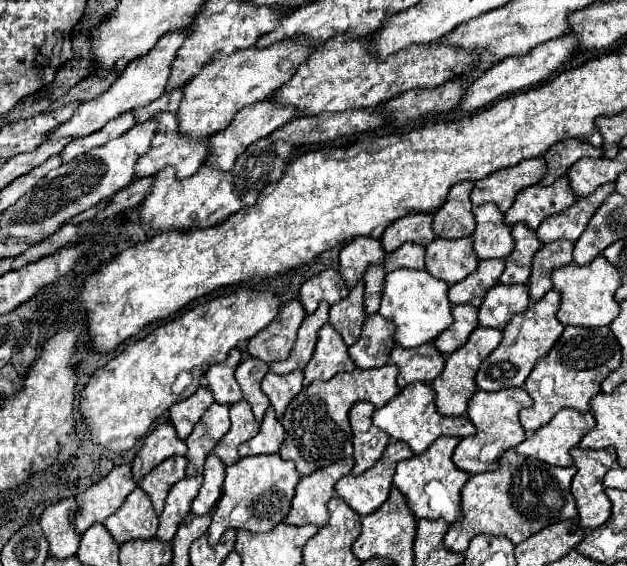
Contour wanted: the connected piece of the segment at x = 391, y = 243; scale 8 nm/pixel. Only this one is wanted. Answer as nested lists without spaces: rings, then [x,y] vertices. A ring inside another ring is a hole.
[[[413,213],[395,221],[389,229],[385,229],[381,243],[387,253],[393,253],[407,241],[415,241],[417,245],[429,245],[437,235],[433,233],[433,215],[429,213]]]

